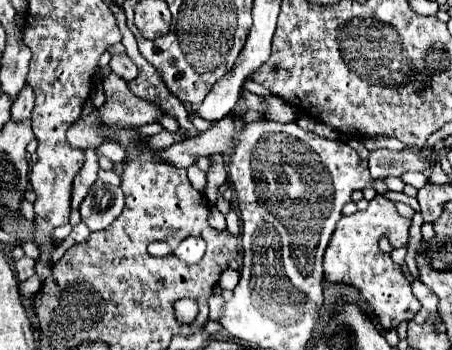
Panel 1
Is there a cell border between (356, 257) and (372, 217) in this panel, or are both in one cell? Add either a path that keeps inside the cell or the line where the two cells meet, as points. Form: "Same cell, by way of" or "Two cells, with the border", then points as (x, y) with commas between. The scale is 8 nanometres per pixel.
Same cell, by way of (363, 236)

